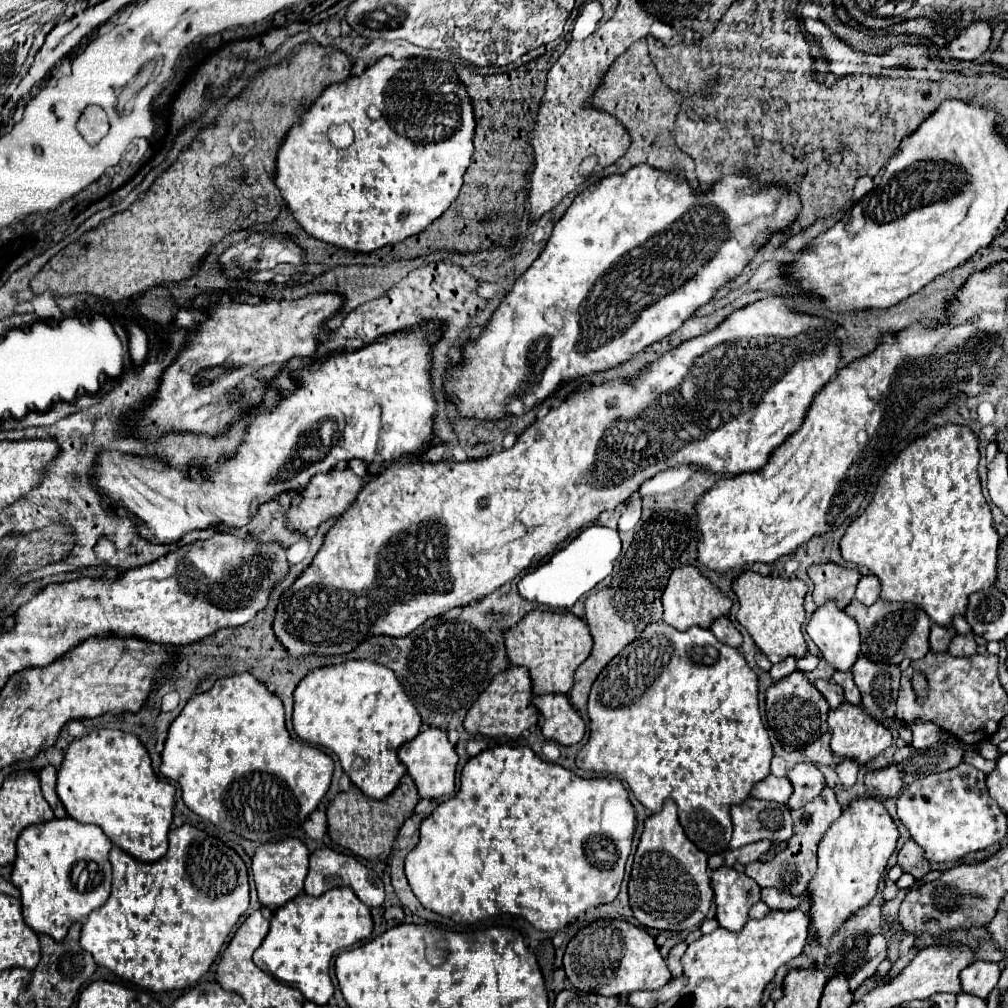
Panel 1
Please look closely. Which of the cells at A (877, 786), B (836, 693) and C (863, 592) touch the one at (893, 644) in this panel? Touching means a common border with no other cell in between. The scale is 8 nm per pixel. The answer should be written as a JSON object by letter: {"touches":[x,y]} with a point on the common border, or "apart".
{"A":"apart","B":"apart","C":{"touches":[865,604]}}

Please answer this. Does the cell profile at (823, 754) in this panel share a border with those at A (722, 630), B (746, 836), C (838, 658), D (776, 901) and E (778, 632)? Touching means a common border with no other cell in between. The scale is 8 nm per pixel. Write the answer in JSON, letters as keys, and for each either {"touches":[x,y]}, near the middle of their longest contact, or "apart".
{"A":"apart","B":"apart","C":"apart","D":"apart","E":"apart"}

